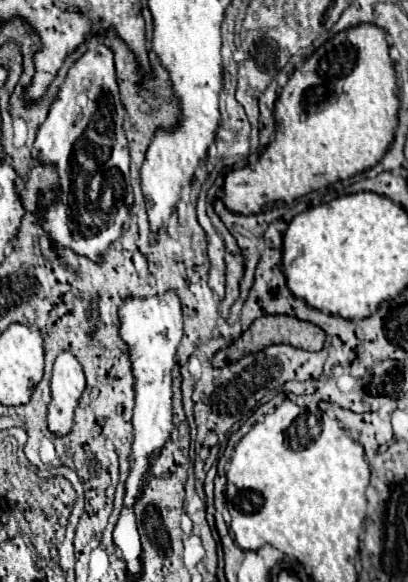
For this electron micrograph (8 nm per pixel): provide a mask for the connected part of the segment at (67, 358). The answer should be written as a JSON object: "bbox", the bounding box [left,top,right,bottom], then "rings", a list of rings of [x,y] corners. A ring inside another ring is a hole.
{"bbox":[48,351,86,435],"rings":[[[62,351],[54,361],[52,371],[52,401],[48,405],[48,429],[56,435],[68,435],[74,425],[74,409],[86,387],[84,371],[68,351]]]}

